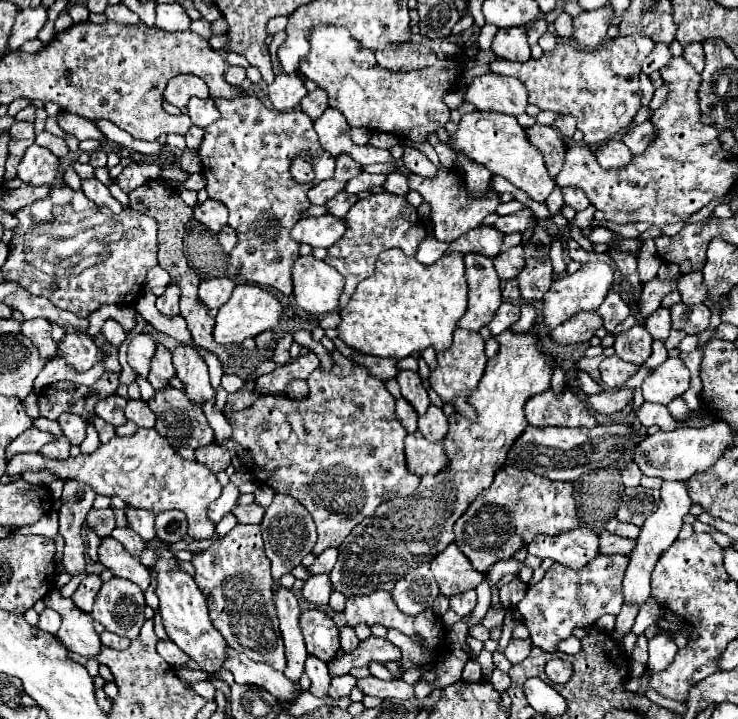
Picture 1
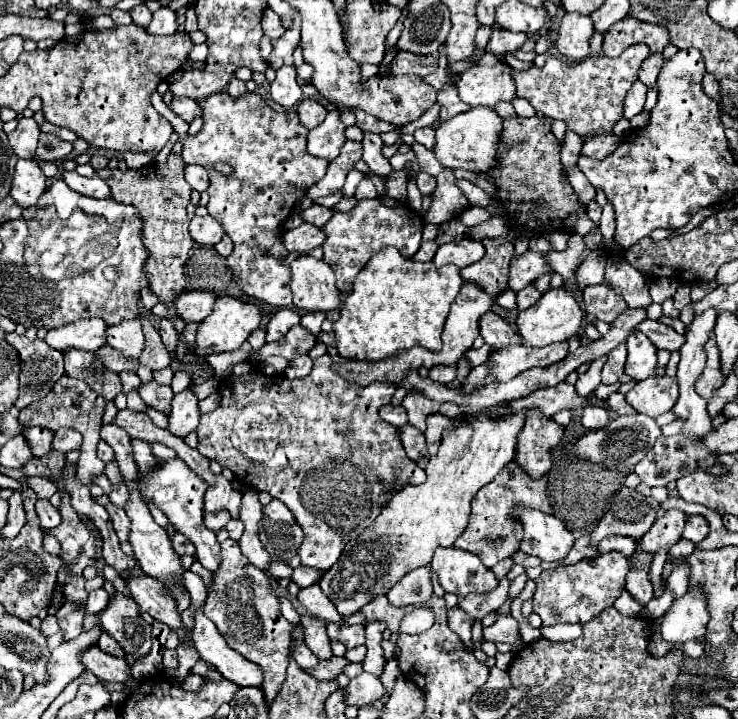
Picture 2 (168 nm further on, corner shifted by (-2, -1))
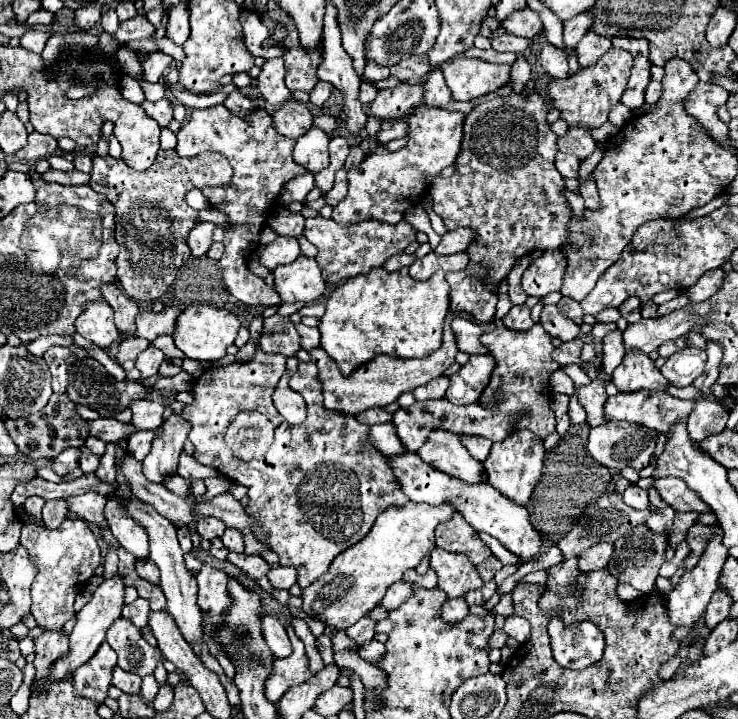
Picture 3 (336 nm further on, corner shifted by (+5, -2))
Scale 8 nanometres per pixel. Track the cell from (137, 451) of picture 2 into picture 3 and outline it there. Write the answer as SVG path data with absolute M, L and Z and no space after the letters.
M170 476L166 482L164 482L164 486L170 490L170 492L174 492L176 496L182 496L182 498L188 498L188 492L190 492L190 482L186 482L184 478L180 478L180 476Z

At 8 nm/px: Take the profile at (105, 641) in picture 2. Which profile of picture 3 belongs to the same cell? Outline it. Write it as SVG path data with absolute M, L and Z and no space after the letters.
M104 642L98 652L74 672L74 690L90 700L104 702L108 696L112 670L116 668L116 652Z

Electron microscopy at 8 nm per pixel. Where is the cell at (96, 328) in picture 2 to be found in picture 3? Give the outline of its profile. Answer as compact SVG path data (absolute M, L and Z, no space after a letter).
M40 336L36 338L34 342L30 342L26 346L26 350L32 354L32 356L38 356L42 358L44 352L50 348L50 346L70 346L72 344L72 338L70 336Z

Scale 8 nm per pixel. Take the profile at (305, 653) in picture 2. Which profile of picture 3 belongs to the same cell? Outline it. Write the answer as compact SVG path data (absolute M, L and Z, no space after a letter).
M270 614L262 616L262 634L264 634L268 648L274 652L276 658L286 658L292 654L292 644L286 636L284 626L278 622L278 618Z

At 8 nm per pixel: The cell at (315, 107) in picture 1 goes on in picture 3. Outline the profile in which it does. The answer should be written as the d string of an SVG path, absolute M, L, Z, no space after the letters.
M288 100L272 114L272 124L278 134L286 138L300 138L304 136L312 126L312 114L308 112L308 106L296 100Z

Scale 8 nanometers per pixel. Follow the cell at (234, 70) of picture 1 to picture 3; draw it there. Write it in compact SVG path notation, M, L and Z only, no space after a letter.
M240 92L228 94L228 98L224 100L224 106L226 106L232 114L236 114L236 116L240 116L240 118L246 118L250 112L254 112L254 108L258 108L258 104L256 104L254 100L242 96Z

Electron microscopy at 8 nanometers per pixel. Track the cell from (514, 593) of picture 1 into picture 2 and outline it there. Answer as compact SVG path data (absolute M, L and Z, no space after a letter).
M503 577L496 589L489 595L467 595L459 599L459 609L463 609L473 621L483 619L487 613L497 611L509 599L509 579Z

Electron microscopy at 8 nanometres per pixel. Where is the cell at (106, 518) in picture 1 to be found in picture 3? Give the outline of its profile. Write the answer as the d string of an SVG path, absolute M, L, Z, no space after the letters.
M146 562L146 564L138 564L138 568L136 568L136 572L138 572L138 576L142 578L142 580L146 580L146 582L150 582L150 584L154 584L154 586L160 586L158 584L158 568L152 564L152 562Z

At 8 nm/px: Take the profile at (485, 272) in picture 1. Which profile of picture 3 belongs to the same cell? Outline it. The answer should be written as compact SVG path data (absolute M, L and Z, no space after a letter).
M452 312L446 316L446 328L444 328L444 342L442 348L428 354L426 358L410 358L410 360L400 360L400 358L390 358L390 356L376 356L370 364L364 364L354 372L354 376L342 376L338 372L338 366L322 348L312 348L310 350L310 360L318 366L318 382L322 384L322 394L324 394L324 404L328 410L338 410L342 414L358 414L370 408L384 408L400 398L404 392L412 392L414 388L430 382L432 378L438 378L452 362L454 356L458 354L456 340L450 330L452 322Z

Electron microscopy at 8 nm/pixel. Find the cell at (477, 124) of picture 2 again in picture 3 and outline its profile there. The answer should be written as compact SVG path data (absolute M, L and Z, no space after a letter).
M418 104L418 108L414 108L414 112L410 114L410 118L406 118L408 122L408 142L404 148L396 150L396 152L390 152L386 146L378 146L368 158L362 160L362 164L354 166L352 170L358 170L358 172L348 172L348 194L342 202L338 202L334 208L332 208L332 218L346 226L346 224L358 224L362 220L382 220L382 222L388 222L388 224L398 224L404 220L404 214L408 208L412 208L416 202L418 196L422 196L430 182L434 180L434 176L454 164L458 152L460 152L460 142L462 142L462 122L464 122L464 114L460 112L446 112L446 110L440 110L440 108L424 108Z

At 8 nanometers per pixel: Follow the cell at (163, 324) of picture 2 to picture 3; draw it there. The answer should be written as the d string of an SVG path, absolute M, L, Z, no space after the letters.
M150 346L148 350L144 350L144 352L136 358L136 368L140 370L138 382L142 384L146 378L154 376L154 374L158 372L158 366L160 366L164 360L166 360L166 356L164 356L162 350L158 350L158 348L154 348L154 346Z

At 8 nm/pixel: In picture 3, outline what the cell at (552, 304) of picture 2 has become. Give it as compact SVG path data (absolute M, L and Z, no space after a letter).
M536 322L526 332L494 328L482 334L482 344L488 348L488 354L494 358L496 366L490 376L490 384L482 392L478 404L482 408L490 408L492 412L502 412L502 414L526 412L522 418L518 418L512 424L508 434L514 434L518 430L530 430L534 436L544 440L548 434L554 432L554 412L550 410L548 378L554 370L560 368L550 356L554 350L554 346L550 344L550 334L544 332L540 322Z

